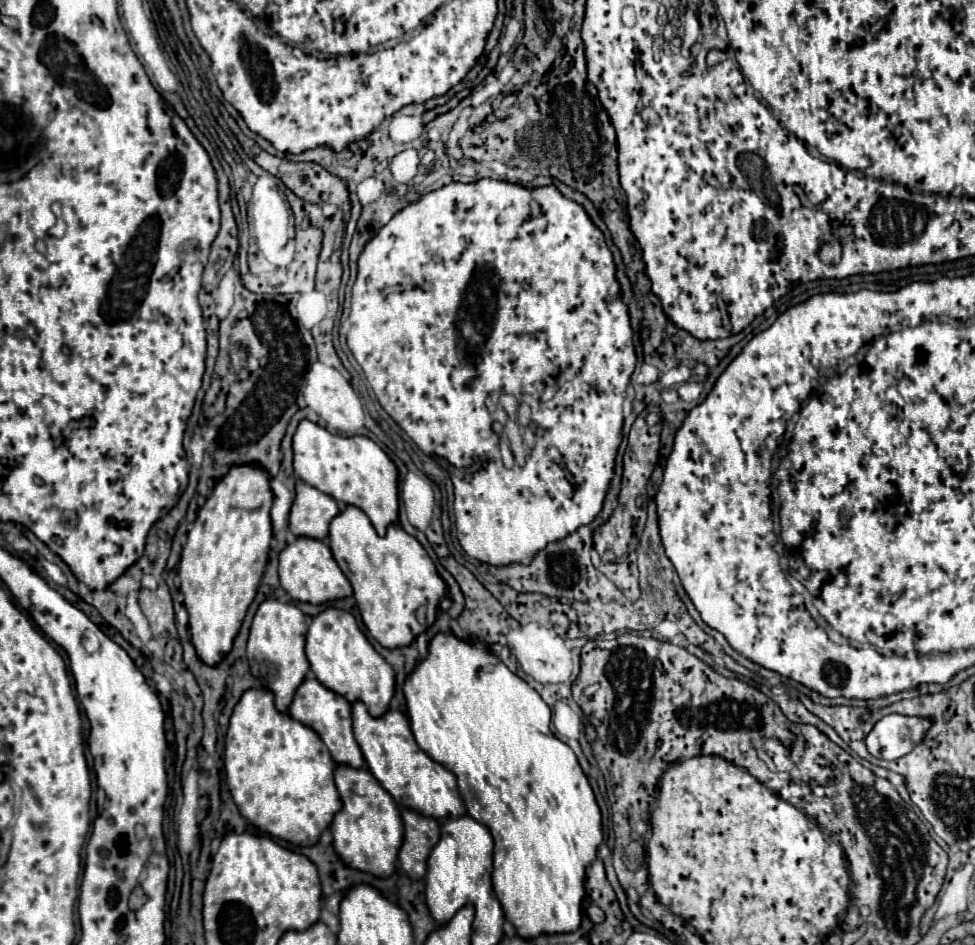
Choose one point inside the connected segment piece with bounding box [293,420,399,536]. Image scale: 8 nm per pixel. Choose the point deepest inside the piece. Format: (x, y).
(354, 470)

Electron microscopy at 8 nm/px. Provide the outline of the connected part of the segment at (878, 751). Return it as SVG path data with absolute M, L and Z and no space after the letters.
M889 714L881 718L867 736L867 750L875 758L897 760L909 754L929 730L925 718L911 718L901 714Z

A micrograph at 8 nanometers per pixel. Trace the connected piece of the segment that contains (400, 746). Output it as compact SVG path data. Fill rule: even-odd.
M363 702L351 706L353 714L353 734L361 746L363 758L371 774L381 782L381 786L393 796L399 806L419 810L431 818L459 818L465 814L465 804L461 800L455 774L445 766L435 762L427 752L423 752L409 728L409 720L401 710L387 710L383 716L375 718L367 712Z

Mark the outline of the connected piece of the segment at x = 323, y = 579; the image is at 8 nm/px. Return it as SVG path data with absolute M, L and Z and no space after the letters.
M295 538L295 542L287 544L279 554L279 580L285 592L299 602L323 604L327 600L337 600L351 596L351 584L345 574L339 570L329 546L317 538Z

